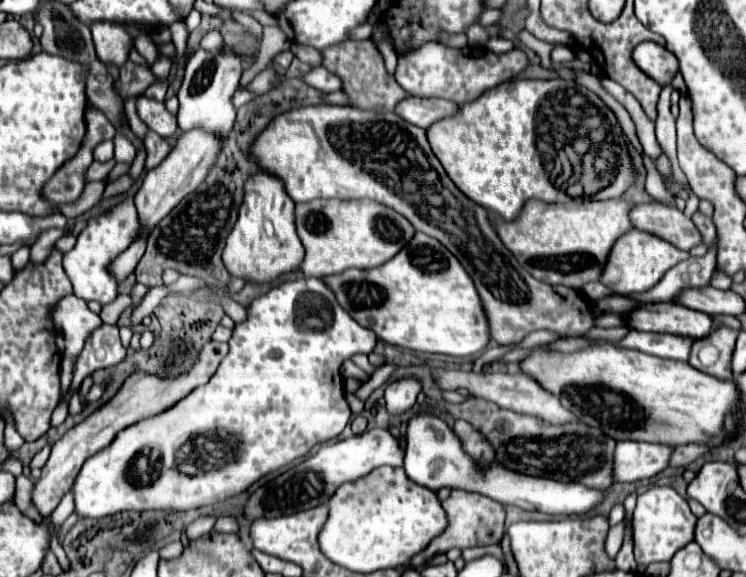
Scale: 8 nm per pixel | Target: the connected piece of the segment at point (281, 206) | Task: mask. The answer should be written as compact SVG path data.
M257 172L253 178L245 184L245 198L239 210L239 218L235 228L231 230L227 238L227 246L223 250L223 264L227 272L235 278L243 278L249 284L267 284L271 280L277 280L283 274L289 274L297 270L303 262L303 244L295 232L295 202L287 196L283 182L275 176L269 176L265 172Z

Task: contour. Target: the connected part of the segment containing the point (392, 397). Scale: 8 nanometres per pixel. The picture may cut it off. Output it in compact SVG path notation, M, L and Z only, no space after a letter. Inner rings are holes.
M415 376L399 378L385 388L385 406L391 414L405 412L415 404L419 392L421 392L421 382Z

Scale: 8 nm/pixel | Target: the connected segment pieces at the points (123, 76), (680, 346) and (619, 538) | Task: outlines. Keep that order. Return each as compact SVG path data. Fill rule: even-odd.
M125 62L119 68L119 78L115 80L115 92L125 100L141 96L149 84L153 84L153 72L147 66L139 66L135 62Z
M631 330L617 344L645 352L645 354L653 354L653 356L659 356L659 358L671 358L671 360L687 362L693 338L679 338L675 334L655 334L655 332Z
M623 522L617 524L617 526L611 526L605 544L607 544L607 546L621 546L621 542L623 542L623 528L625 528Z

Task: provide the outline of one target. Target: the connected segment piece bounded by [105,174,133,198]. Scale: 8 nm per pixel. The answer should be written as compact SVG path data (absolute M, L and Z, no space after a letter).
M124 174L117 180L107 184L107 190L105 190L105 198L107 196L113 196L113 194L122 194L127 192L133 184L132 178L128 174Z

